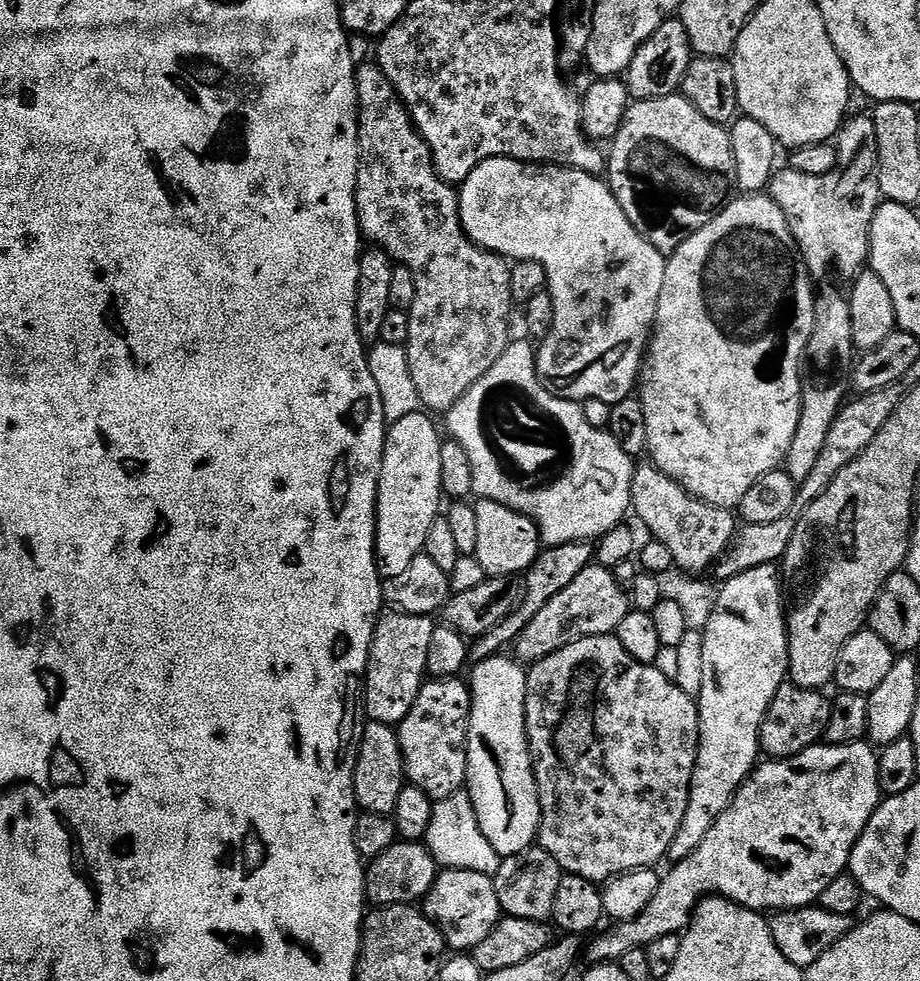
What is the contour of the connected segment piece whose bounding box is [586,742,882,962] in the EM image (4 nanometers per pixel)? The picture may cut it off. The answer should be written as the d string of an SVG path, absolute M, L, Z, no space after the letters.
M868 742L824 743L805 748L789 759L761 763L740 785L728 809L716 819L715 826L695 852L687 860L671 865L672 873L661 879L647 910L633 920L617 923L613 932L598 937L592 949L589 952L587 949L586 956L592 962L616 962L628 951L647 949L656 939L683 933L701 894L719 894L745 910L799 910L819 901L828 883L849 867L852 849L882 803L880 761L873 745Z

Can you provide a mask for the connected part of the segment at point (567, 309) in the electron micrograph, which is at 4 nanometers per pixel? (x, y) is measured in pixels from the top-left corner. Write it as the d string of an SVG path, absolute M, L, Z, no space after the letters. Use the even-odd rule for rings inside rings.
M496 156L493 160L482 162L474 169L467 180L464 181L459 189L460 197L460 224L464 228L464 232L468 239L477 246L496 246L492 244L516 244L512 248L512 252L516 255L517 261L533 260L538 262L548 275L546 285L547 291L552 293L552 301L556 307L554 314L554 322L552 329L548 331L548 335L543 337L542 344L548 347L548 360L552 364L541 363L538 368L538 379L548 391L553 392L555 396L560 396L564 400L573 402L585 402L584 400L601 400L605 406L611 406L629 399L633 395L634 389L638 384L638 377L642 367L642 357L645 355L650 339L650 329L656 322L656 307L658 306L658 298L662 294L662 286L666 278L666 256L665 253L659 252L650 242L646 242L646 238L642 238L638 234L638 230L634 230L634 226L630 222L630 218L626 218L626 214L622 210L622 206L618 206L618 202L614 198L612 189L600 176L591 176L588 172L578 172L574 168L566 168L563 166L553 167L551 170L526 170L525 165L519 160L512 160L508 156ZM604 324L604 364L596 364L593 368L572 368L576 364L576 360L580 360L584 356L584 352L580 348L576 348L576 344L580 344L584 340L584 335L591 328L600 328Z

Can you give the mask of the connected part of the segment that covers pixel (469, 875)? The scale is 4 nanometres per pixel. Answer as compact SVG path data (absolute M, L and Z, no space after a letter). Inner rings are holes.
M465 868L441 871L422 901L422 911L444 933L447 947L452 950L476 948L478 942L482 942L482 938L486 938L486 934L490 934L502 919L493 877Z

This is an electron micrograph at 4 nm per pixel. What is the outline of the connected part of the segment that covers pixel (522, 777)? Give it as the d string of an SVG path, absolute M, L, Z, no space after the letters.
M492 656L471 669L472 707L468 709L466 741L466 791L474 802L478 826L482 834L486 834L486 842L490 842L502 858L517 857L531 849L542 823L540 790L536 786L526 722L528 674L512 660Z

